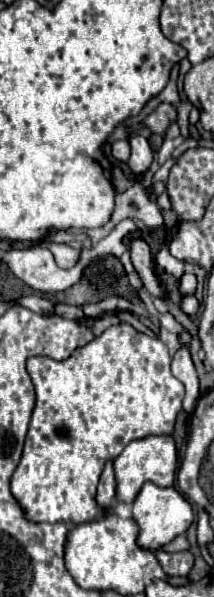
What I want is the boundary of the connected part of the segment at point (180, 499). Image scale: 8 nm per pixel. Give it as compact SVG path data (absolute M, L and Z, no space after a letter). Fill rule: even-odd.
M145 483L133 501L133 521L139 527L137 545L147 551L157 551L177 535L185 533L193 523L193 507L191 503L175 489L175 487L157 487L155 483Z

